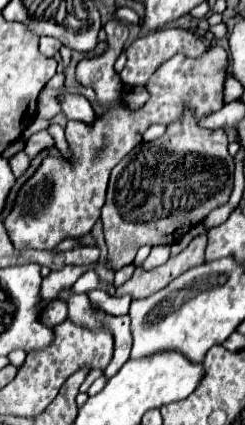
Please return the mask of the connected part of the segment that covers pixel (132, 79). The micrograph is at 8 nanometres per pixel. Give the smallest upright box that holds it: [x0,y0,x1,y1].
[121,29,207,85]

